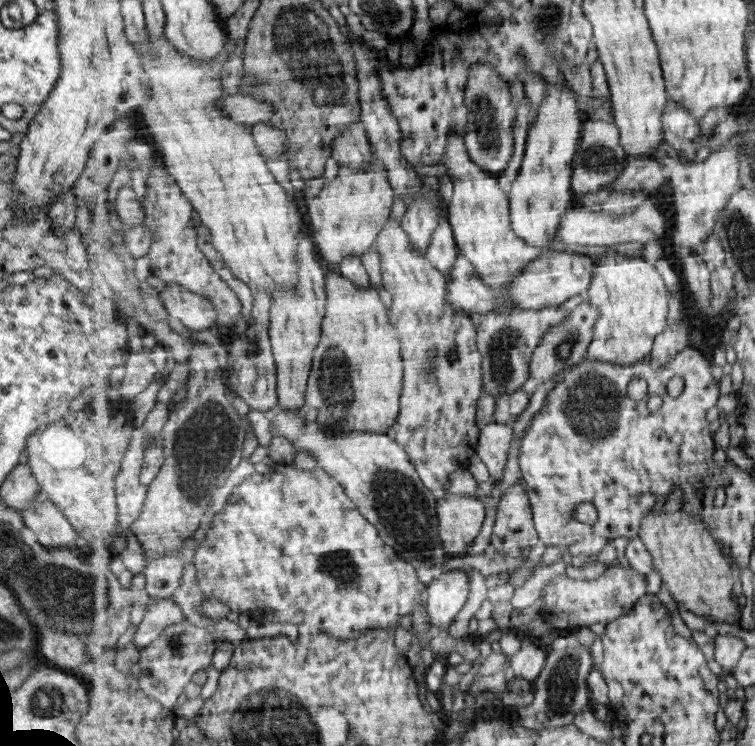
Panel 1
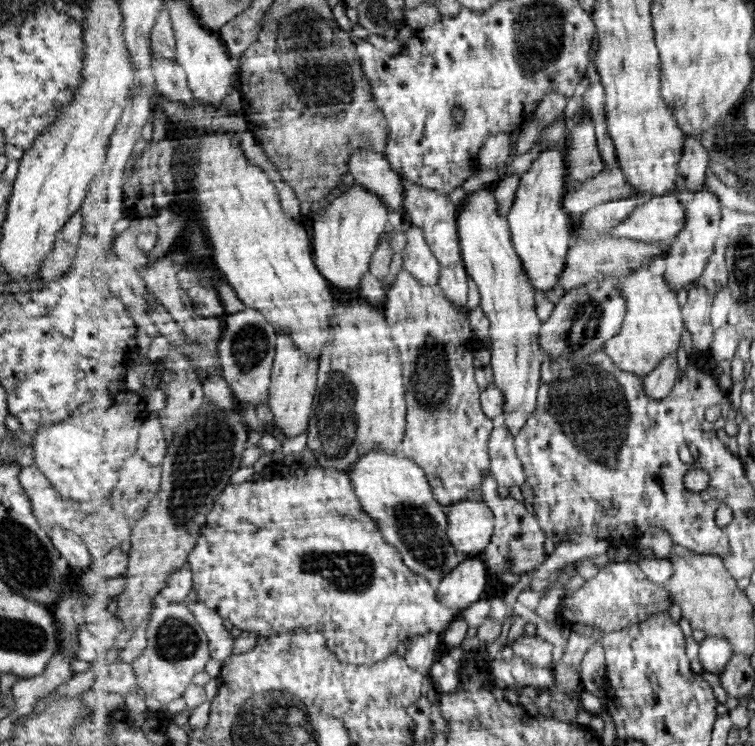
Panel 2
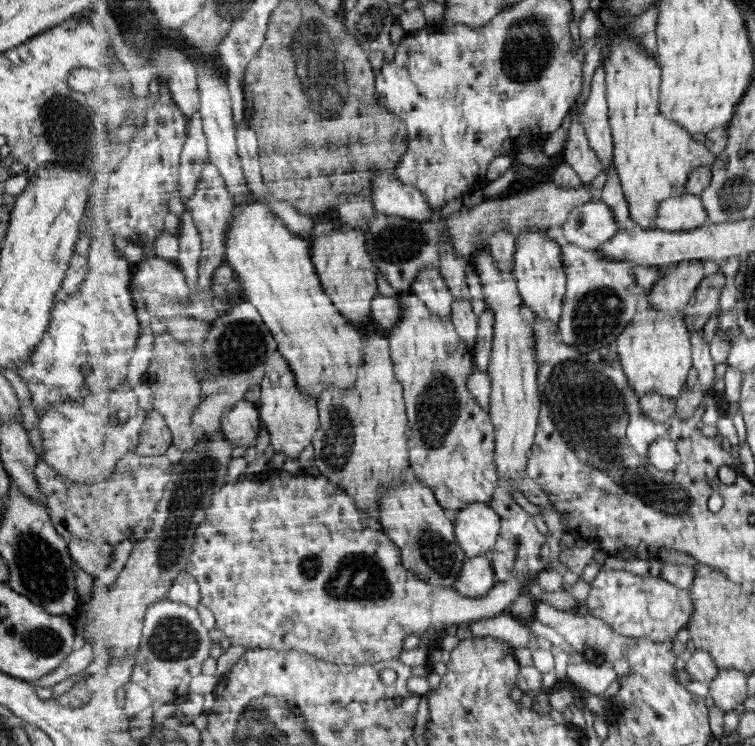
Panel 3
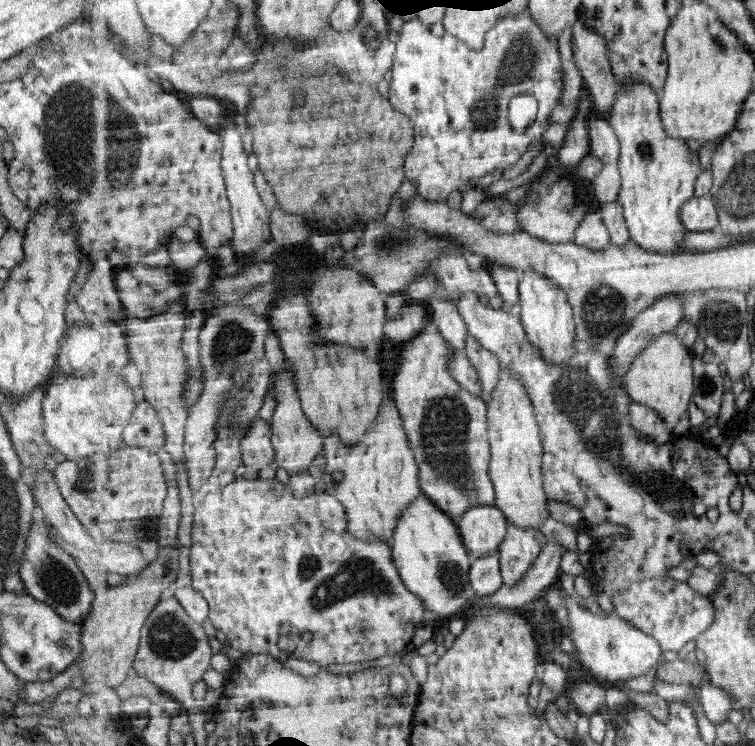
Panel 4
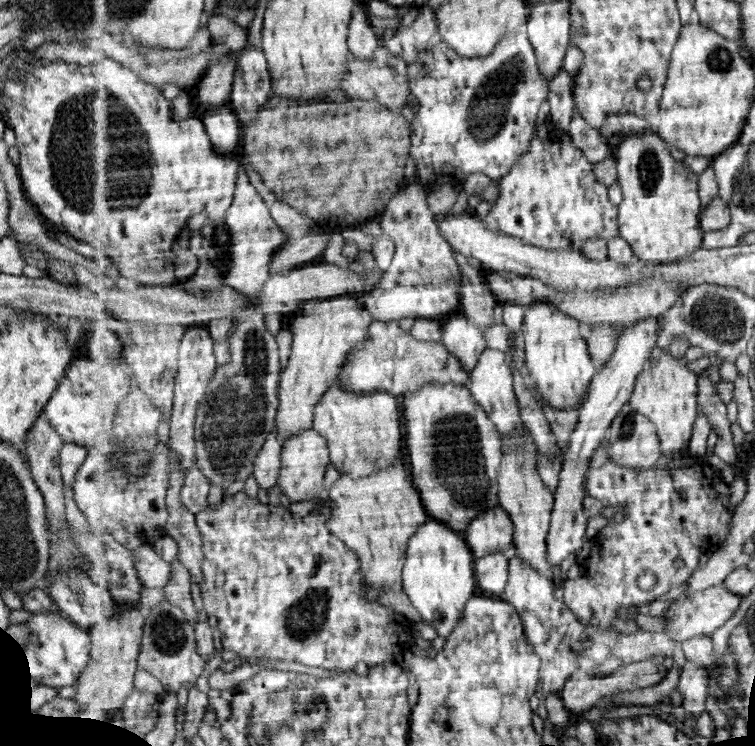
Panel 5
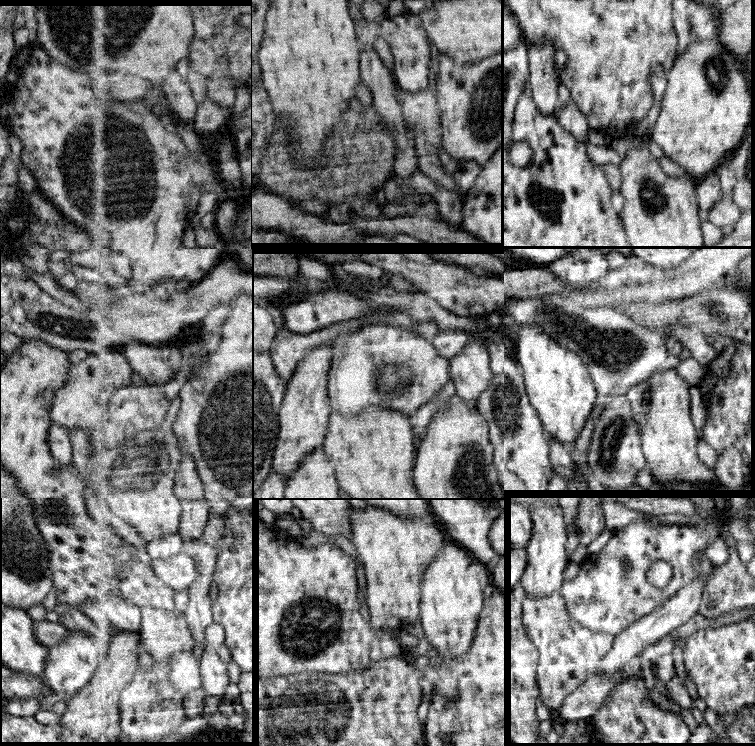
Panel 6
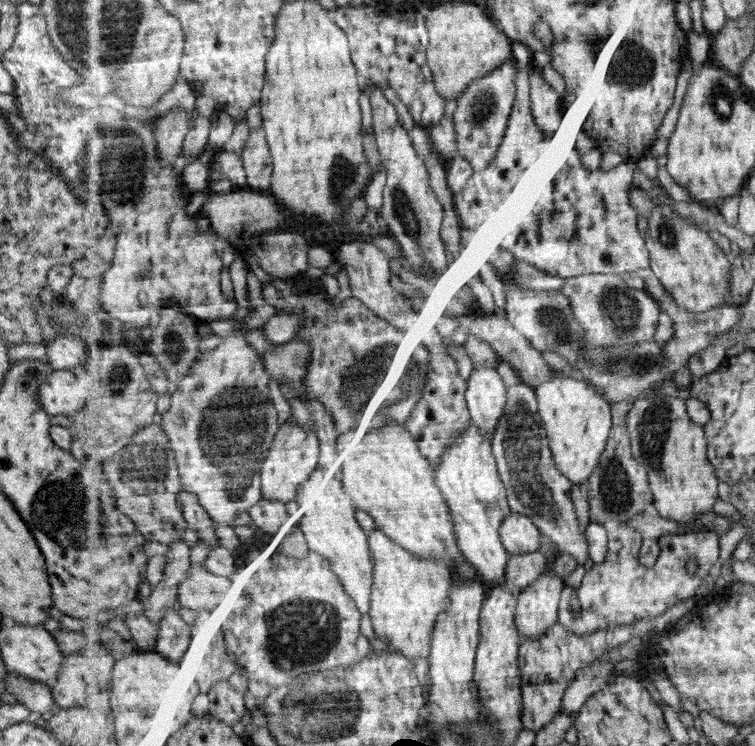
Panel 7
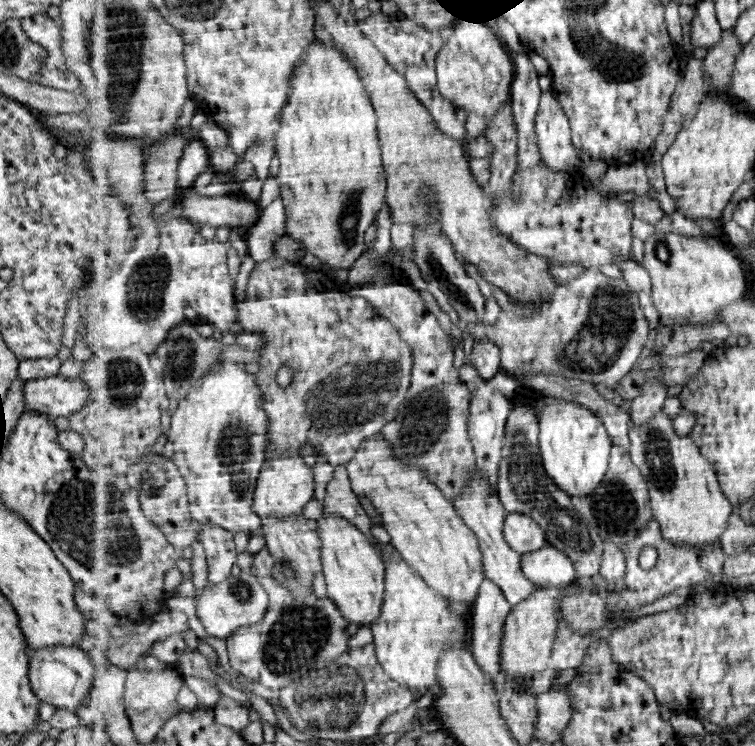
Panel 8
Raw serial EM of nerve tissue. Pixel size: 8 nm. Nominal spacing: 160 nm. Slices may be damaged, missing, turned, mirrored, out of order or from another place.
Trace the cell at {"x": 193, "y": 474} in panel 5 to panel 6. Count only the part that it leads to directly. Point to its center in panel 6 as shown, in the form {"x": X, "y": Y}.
{"x": 197, "y": 513}

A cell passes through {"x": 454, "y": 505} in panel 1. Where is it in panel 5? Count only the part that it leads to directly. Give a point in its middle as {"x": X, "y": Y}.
{"x": 494, "y": 533}

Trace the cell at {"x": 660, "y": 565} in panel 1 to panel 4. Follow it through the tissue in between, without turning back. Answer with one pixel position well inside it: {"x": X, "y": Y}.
{"x": 752, "y": 637}

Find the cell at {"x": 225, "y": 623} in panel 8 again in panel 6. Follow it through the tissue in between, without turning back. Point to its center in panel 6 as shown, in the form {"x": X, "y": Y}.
{"x": 180, "y": 572}

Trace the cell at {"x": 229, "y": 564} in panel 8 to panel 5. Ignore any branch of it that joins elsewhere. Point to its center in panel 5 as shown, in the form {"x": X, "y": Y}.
{"x": 197, "y": 355}

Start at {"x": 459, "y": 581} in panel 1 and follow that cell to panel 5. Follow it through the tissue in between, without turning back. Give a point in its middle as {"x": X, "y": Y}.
{"x": 492, "y": 573}

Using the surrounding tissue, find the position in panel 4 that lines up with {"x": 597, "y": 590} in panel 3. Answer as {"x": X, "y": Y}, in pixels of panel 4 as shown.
{"x": 597, "y": 590}

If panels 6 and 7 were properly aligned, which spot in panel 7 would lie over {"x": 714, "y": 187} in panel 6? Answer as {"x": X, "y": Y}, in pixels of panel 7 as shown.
{"x": 726, "y": 195}

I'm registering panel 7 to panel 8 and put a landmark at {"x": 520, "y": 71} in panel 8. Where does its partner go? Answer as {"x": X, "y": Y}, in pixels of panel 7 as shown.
{"x": 511, "y": 65}

